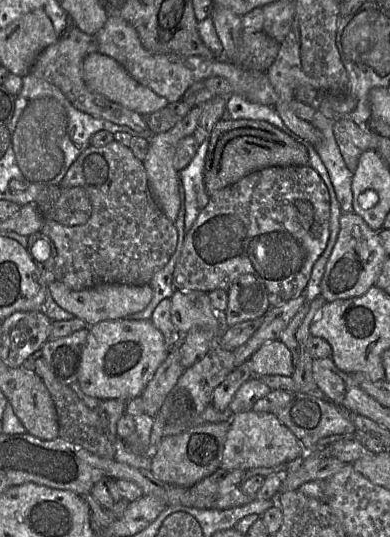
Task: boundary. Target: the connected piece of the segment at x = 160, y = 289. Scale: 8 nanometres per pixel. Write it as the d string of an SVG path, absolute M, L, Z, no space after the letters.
M186 233L183 236L178 236L178 243L175 252L171 256L168 263L159 270L149 282L153 296L149 304L142 311L129 315L128 319L133 320L150 320L152 313L161 300L165 298L171 298L175 289L172 284L172 277L175 265L181 255L183 243Z

